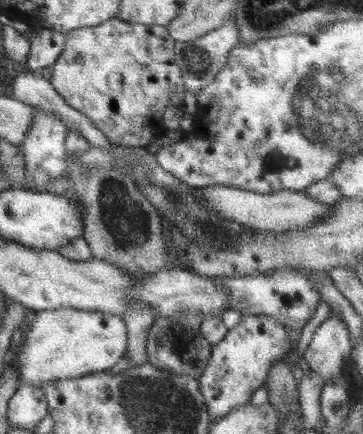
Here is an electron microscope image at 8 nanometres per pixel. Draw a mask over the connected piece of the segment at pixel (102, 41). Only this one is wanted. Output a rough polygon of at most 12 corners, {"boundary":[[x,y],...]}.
{"boundary":[[165,26],[64,34],[51,85],[115,145],[165,134],[185,89]]}

